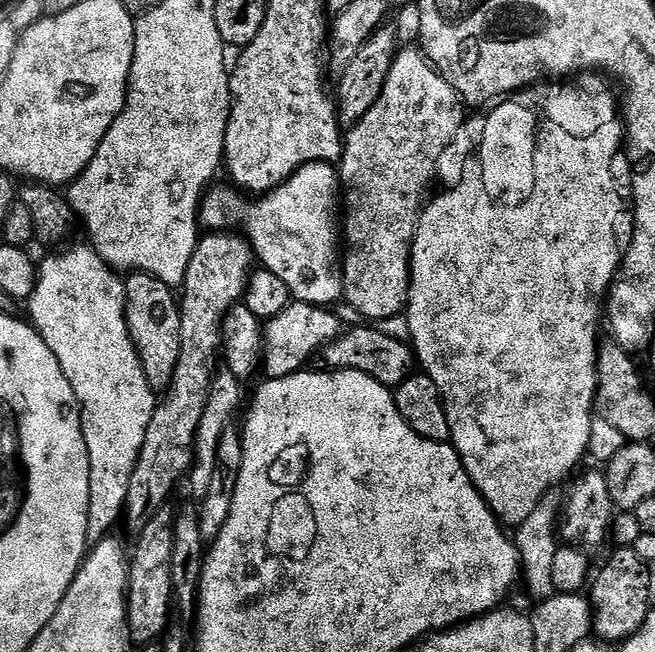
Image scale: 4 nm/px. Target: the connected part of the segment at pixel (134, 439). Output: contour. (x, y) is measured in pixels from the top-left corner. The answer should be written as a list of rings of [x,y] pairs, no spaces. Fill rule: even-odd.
[[[87,242],[76,244],[73,248],[68,248],[65,252],[56,252],[53,256],[48,256],[38,264],[36,273],[36,285],[32,291],[30,299],[27,301],[30,323],[39,336],[46,342],[46,346],[50,346],[50,350],[54,354],[54,358],[58,358],[58,366],[62,366],[62,370],[66,374],[66,378],[70,382],[70,386],[76,395],[76,402],[80,410],[80,421],[82,422],[82,434],[86,438],[86,454],[90,454],[90,506],[88,507],[88,542],[89,545],[96,544],[104,539],[113,531],[112,527],[116,523],[121,523],[124,515],[124,503],[126,502],[126,494],[130,490],[130,478],[134,478],[134,466],[138,462],[138,454],[142,450],[142,442],[146,440],[146,426],[150,426],[150,418],[154,414],[158,403],[157,393],[150,386],[150,382],[146,378],[146,374],[142,370],[142,362],[140,361],[140,352],[136,348],[136,344],[130,339],[130,330],[126,322],[126,314],[124,313],[124,280],[105,262],[100,253]]]

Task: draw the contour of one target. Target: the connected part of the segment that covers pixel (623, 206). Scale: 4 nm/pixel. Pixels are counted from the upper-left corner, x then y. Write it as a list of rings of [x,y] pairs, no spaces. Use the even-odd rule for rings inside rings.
[[[580,74],[575,78],[565,79],[563,82],[537,82],[529,87],[521,88],[519,92],[513,92],[507,98],[501,99],[499,103],[491,109],[492,113],[484,120],[484,129],[480,132],[478,145],[483,149],[484,158],[484,186],[480,188],[480,196],[488,198],[486,204],[486,212],[482,212],[480,216],[466,216],[462,218],[464,224],[459,224],[459,217],[446,218],[446,216],[436,216],[433,219],[425,212],[421,211],[413,219],[413,225],[416,227],[416,237],[412,243],[412,273],[410,274],[410,282],[408,283],[408,303],[406,305],[406,317],[408,316],[408,332],[412,335],[410,339],[411,347],[414,349],[415,359],[422,367],[423,375],[430,377],[434,382],[434,386],[438,386],[438,394],[444,403],[446,410],[446,418],[450,422],[450,441],[453,448],[460,456],[460,461],[464,463],[464,468],[470,474],[470,478],[474,482],[474,486],[482,494],[482,498],[490,506],[490,510],[500,521],[501,525],[507,526],[509,529],[516,530],[522,522],[526,522],[526,518],[530,518],[530,514],[534,514],[534,510],[541,504],[549,495],[548,492],[555,486],[556,482],[563,478],[576,462],[588,451],[588,443],[590,442],[591,422],[594,417],[594,405],[596,403],[596,354],[598,351],[598,340],[596,344],[596,335],[599,332],[607,332],[611,337],[616,336],[615,325],[612,322],[612,299],[615,296],[616,285],[621,283],[625,278],[628,256],[631,256],[632,248],[636,245],[637,225],[639,224],[639,200],[637,196],[637,177],[638,170],[631,166],[625,168],[612,168],[612,162],[616,158],[616,154],[623,147],[626,136],[626,128],[622,121],[621,101],[618,99],[618,92],[611,88],[609,77],[604,74]]]

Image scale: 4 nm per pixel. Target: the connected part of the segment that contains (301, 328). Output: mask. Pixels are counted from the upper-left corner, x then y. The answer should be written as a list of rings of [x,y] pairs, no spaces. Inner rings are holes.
[[[293,302],[286,310],[263,325],[264,363],[262,372],[267,379],[277,380],[292,376],[305,367],[312,355],[319,353],[330,340],[342,331],[342,321],[335,311],[327,307]]]

